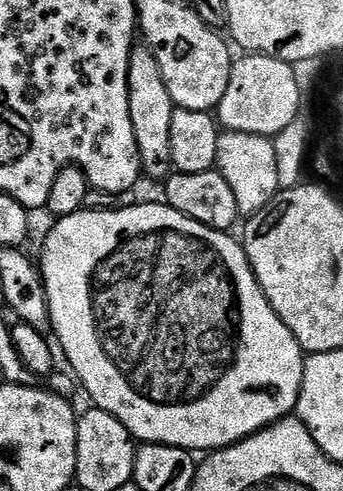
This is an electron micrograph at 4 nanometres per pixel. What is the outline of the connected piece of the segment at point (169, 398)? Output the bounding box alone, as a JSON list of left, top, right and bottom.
[39,201,305,452]

